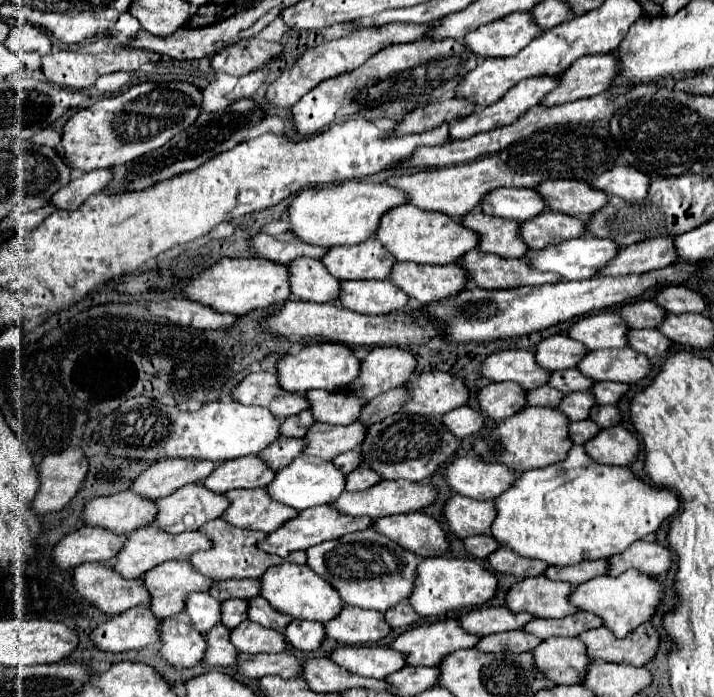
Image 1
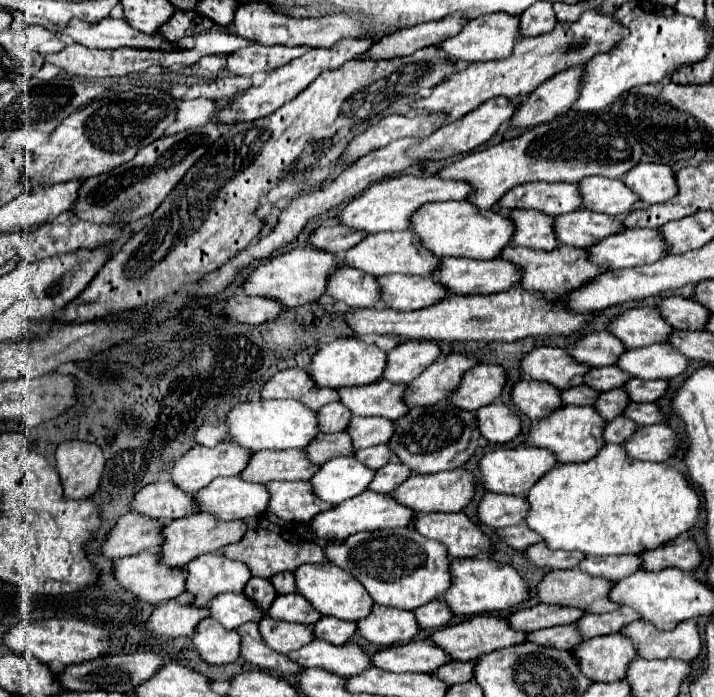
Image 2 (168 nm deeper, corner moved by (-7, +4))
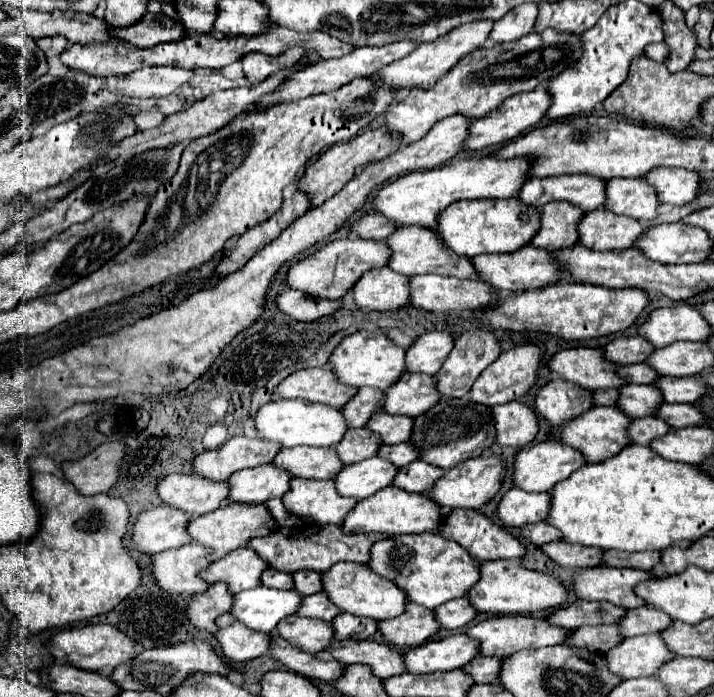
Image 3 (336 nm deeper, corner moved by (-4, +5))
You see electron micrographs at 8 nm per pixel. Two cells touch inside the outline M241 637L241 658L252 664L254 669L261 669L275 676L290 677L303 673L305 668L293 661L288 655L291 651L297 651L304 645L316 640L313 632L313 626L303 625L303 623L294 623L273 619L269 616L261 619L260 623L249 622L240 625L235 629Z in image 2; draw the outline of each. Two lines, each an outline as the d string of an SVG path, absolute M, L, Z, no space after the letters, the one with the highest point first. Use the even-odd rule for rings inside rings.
M269 616L261 619L259 631L265 645L283 655L289 655L291 651L297 651L316 640L313 626L273 619Z
M249 622L237 627L235 632L241 637L241 658L252 664L254 669L265 670L283 678L304 672L305 668L297 664L297 661L265 645L259 624Z

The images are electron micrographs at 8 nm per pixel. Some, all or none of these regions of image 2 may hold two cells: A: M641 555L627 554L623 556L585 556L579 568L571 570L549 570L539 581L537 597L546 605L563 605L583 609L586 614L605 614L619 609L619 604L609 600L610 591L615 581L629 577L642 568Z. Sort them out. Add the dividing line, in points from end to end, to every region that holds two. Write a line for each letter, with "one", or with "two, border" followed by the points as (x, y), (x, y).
A: two, border (579, 568), (589, 574), (603, 576), (614, 581)

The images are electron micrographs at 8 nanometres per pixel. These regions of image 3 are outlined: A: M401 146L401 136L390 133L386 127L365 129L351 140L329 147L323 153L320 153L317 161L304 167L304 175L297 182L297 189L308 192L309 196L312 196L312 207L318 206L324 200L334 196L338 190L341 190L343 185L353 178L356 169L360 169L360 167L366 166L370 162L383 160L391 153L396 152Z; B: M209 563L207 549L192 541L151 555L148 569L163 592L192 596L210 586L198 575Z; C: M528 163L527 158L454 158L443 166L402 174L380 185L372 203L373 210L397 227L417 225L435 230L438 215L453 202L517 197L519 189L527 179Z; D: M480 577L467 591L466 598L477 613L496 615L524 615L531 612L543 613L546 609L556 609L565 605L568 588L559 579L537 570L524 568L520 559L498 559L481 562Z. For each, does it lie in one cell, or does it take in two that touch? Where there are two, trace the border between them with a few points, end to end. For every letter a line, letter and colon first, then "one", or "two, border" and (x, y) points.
A: one
B: one
C: one
D: one

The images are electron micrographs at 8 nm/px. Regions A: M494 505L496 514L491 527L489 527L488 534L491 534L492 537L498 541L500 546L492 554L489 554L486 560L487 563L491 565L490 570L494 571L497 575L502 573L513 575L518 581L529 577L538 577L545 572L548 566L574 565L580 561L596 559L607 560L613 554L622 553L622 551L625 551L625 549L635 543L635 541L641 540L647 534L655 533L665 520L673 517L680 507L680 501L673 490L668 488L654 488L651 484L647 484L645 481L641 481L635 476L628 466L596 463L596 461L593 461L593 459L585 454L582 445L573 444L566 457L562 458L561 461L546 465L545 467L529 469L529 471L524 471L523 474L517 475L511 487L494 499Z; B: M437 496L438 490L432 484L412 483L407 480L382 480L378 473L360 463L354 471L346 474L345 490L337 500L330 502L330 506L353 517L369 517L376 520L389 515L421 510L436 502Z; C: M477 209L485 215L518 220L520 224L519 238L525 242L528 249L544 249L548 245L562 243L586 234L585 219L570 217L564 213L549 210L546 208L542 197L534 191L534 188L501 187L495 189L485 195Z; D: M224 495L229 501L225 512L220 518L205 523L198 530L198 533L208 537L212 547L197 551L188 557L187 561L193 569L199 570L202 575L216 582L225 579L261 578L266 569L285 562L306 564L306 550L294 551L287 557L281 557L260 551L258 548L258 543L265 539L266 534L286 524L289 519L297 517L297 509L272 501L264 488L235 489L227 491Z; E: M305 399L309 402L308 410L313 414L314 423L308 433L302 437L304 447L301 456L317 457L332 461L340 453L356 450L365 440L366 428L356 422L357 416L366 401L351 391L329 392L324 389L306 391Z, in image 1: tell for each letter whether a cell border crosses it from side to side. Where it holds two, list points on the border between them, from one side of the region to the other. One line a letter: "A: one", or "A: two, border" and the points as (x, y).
A: two, border (500, 546), (508, 547), (521, 556), (537, 558), (548, 565)
B: two, border (382, 480), (359, 491), (345, 490)
C: two, border (546, 208), (532, 217), (519, 223)
D: two, border (219, 518), (238, 527), (261, 530), (265, 534)
E: two, border (314, 422), (320, 421), (343, 425), (355, 422)

